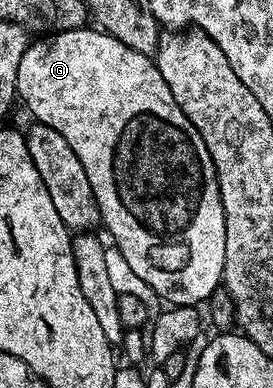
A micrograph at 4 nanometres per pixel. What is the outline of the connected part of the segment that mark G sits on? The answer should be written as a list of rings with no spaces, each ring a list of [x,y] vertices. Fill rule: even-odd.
[[[96,27],[50,33],[33,40],[22,55],[22,63],[18,63],[16,91],[19,100],[24,100],[25,107],[33,113],[33,118],[37,122],[45,124],[46,127],[52,127],[55,131],[60,132],[81,159],[90,181],[90,187],[93,188],[97,207],[100,209],[103,228],[108,228],[109,235],[116,240],[113,241],[115,248],[122,251],[122,255],[126,259],[126,263],[130,263],[134,275],[138,275],[138,279],[147,283],[157,298],[165,297],[169,306],[199,306],[200,301],[207,302],[221,288],[224,260],[226,259],[226,219],[222,211],[220,188],[214,171],[214,163],[210,159],[210,151],[206,147],[206,143],[202,143],[202,135],[198,135],[194,123],[190,123],[190,119],[186,119],[182,107],[178,107],[174,95],[170,95],[170,87],[166,87],[166,79],[162,79],[162,71],[158,71],[155,60],[147,53],[139,53],[126,47],[126,43],[114,39],[109,33]]]

